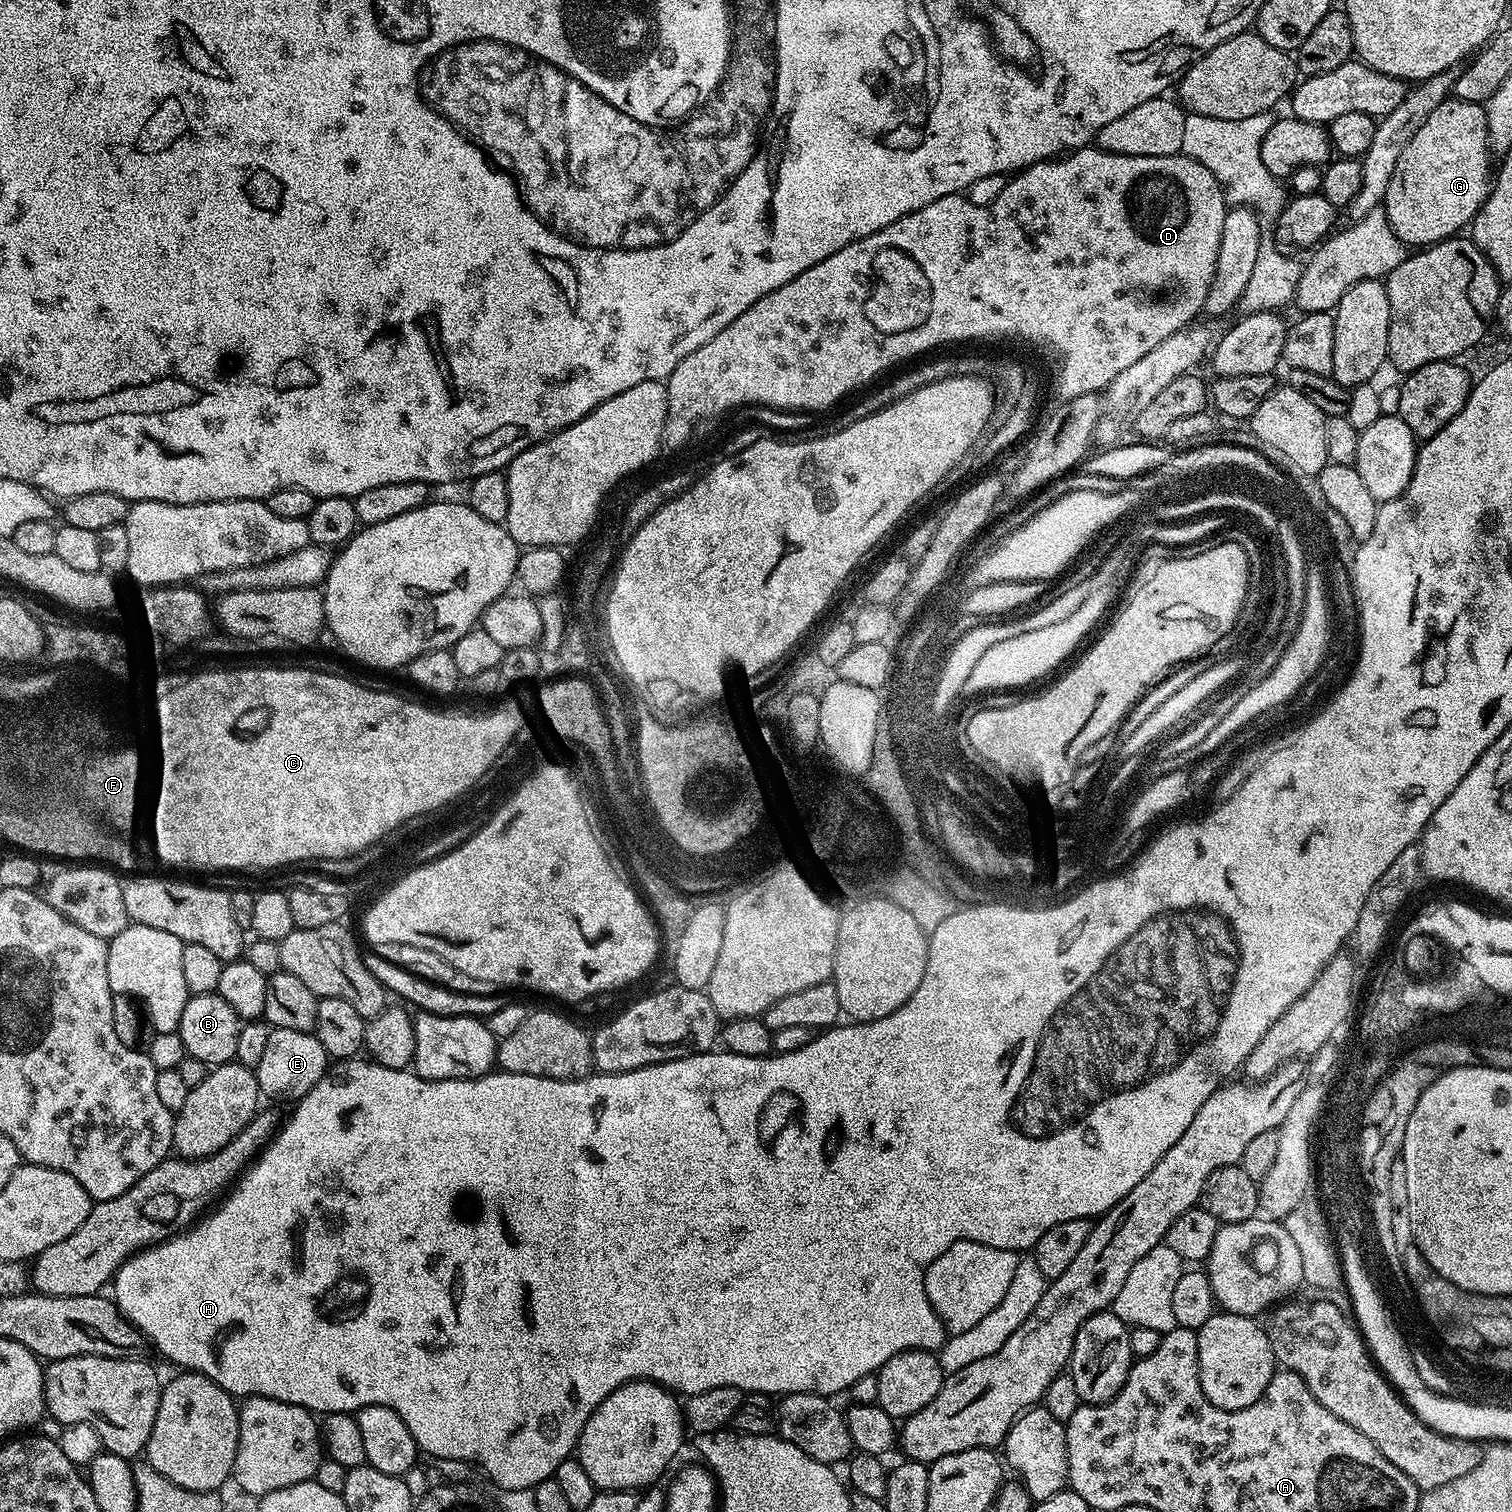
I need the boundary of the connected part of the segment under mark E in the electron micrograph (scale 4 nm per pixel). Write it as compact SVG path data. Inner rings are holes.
M272 1028L262 1059L254 1069L261 1093L272 1100L295 1102L309 1092L330 1067L330 1057L312 1032Z

